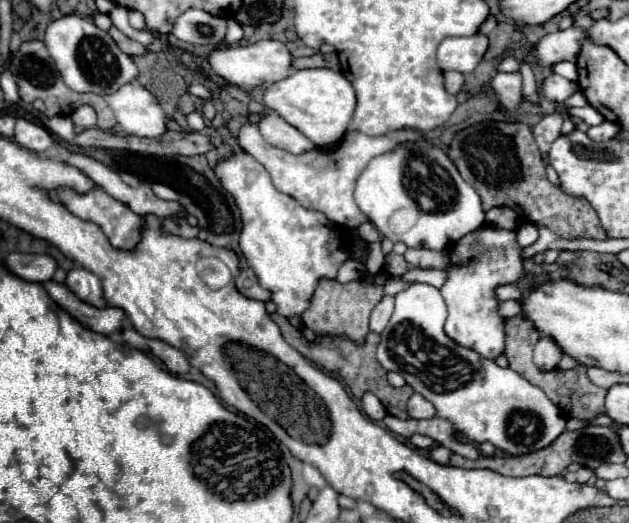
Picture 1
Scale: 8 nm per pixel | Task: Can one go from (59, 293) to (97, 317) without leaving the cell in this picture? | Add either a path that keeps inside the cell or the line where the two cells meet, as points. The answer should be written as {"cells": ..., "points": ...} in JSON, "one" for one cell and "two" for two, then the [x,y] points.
{"cells":"one","points":[[75,311]]}

